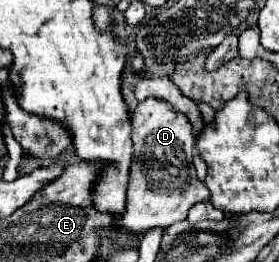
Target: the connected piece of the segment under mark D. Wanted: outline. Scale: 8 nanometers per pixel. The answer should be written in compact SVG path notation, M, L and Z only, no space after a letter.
M156 97L140 101L132 113L132 141L134 163L128 187L126 215L120 217L122 227L136 235L144 235L144 231L152 227L166 229L172 223L184 221L192 205L210 199L208 189L202 181L198 181L196 169L192 165L194 133L184 113Z

